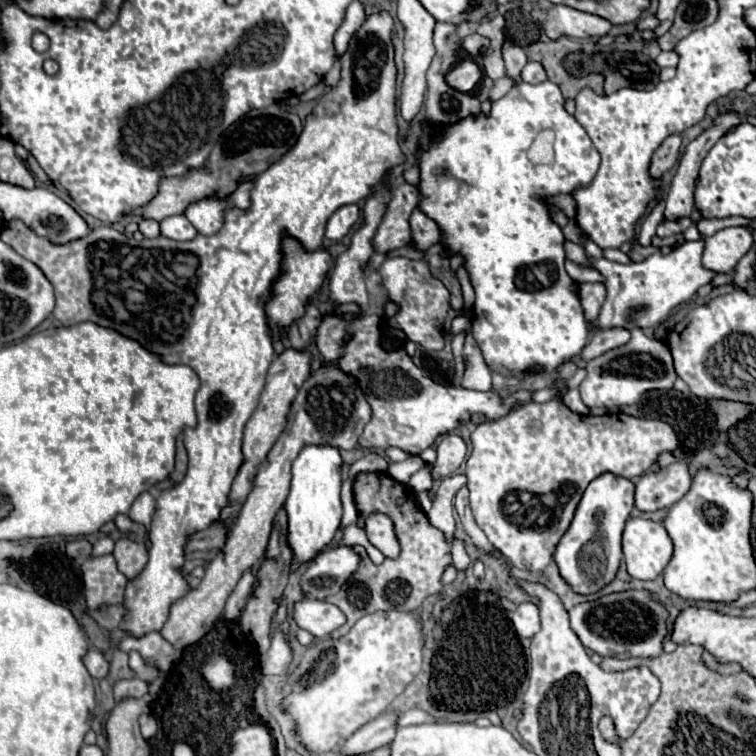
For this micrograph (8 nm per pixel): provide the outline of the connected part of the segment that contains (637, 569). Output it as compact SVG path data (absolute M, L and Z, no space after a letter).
M630 518L622 536L626 570L636 580L656 580L672 558L674 546L662 522Z

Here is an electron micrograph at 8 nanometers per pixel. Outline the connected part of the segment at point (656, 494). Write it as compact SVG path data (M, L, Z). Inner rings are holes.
M674 462L656 472L644 474L636 484L636 508L642 512L656 512L678 502L692 484L688 462Z

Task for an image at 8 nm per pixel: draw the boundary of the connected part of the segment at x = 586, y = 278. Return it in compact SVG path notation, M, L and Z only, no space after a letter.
M566 259L565 268L569 276L579 282L604 282L604 277L596 270L574 264Z

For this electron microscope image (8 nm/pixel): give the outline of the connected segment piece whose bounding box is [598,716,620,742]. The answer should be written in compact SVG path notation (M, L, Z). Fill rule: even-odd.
M604 716L601 718L598 728L602 736L604 736L604 739L608 740L608 742L620 741L616 740L616 730L613 721L609 716Z

